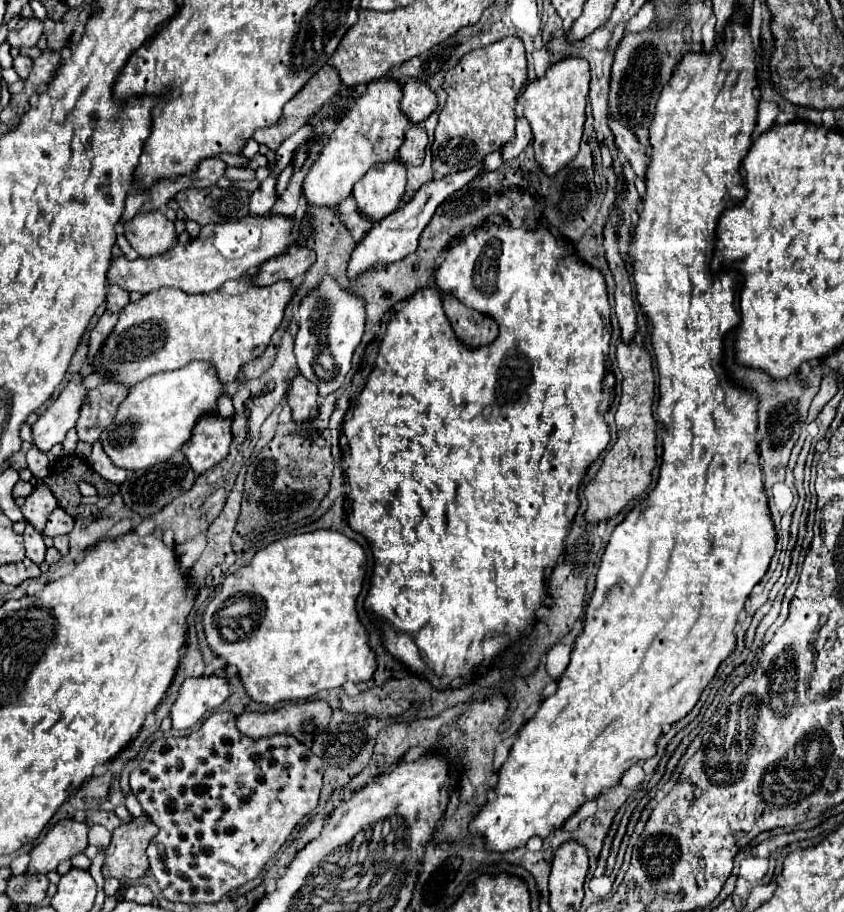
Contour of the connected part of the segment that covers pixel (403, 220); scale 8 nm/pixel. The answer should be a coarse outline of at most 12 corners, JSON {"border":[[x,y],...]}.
{"border":[[483,164],[421,186],[377,222],[349,260],[349,276],[417,250],[437,206],[483,174]]}

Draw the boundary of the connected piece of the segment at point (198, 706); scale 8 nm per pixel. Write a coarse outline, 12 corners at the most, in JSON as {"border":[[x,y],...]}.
{"border":[[221,676],[187,678],[171,708],[173,730],[193,728],[229,694]]}

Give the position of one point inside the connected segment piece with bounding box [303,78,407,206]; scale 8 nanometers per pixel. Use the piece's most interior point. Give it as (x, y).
(371, 132)

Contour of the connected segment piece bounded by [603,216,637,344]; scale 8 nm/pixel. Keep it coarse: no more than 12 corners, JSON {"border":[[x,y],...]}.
{"border":[[605,226],[605,258],[613,270],[615,314],[621,340],[631,344],[637,332],[631,282],[617,252],[613,226]]}

